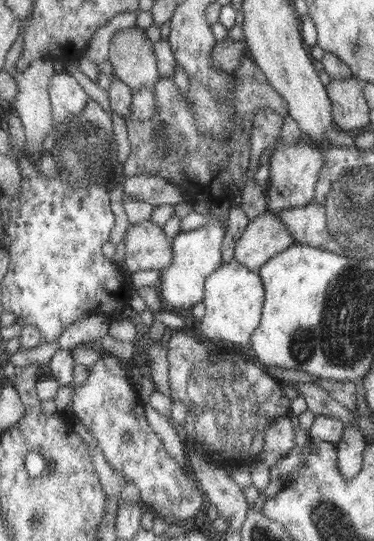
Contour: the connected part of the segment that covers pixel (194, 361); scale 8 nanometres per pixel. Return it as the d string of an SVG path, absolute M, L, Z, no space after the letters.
M170 332L168 337L170 395L173 399L169 421L175 429L182 431L186 442L202 445L219 469L252 466L265 447L266 429L281 417L292 415L291 399L285 394L283 383L269 375L265 365L251 363L239 353L235 357L233 353L215 353L209 343L201 343L187 332Z

